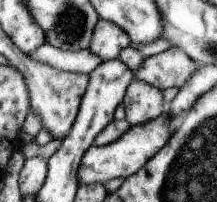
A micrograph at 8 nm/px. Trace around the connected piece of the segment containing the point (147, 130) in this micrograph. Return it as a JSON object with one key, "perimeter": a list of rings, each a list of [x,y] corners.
{"perimeter":[[[167,112],[160,114],[156,120],[144,124],[130,126],[120,138],[108,145],[92,145],[80,159],[78,184],[104,184],[114,178],[128,178],[138,172],[148,160],[156,156],[163,146],[166,146],[172,136],[172,118]]]}

